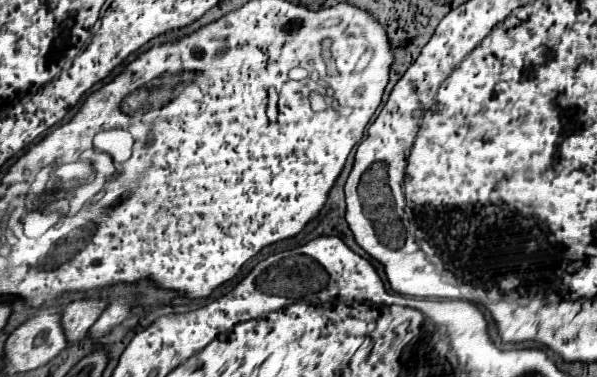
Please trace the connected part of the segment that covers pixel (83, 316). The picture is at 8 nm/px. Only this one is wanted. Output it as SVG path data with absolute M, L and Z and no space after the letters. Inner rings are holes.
M101 298L99 300L73 300L61 316L61 328L65 332L67 344L81 342L105 306L107 306L107 300L101 300Z

